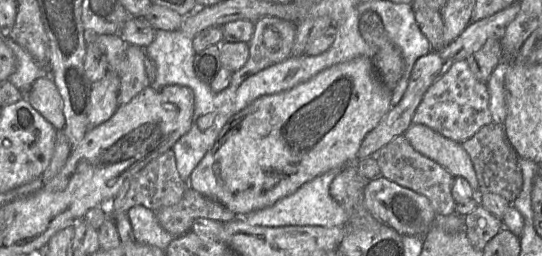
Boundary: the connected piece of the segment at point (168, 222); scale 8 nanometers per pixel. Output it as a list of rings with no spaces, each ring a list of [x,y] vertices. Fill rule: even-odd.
[[[187,186],[182,199],[172,206],[155,212],[159,224],[175,237],[189,231],[198,218],[227,222],[238,218],[219,201],[207,197]]]

